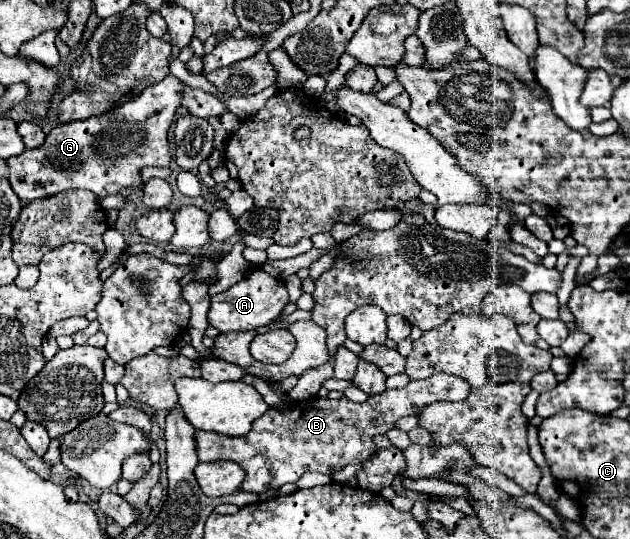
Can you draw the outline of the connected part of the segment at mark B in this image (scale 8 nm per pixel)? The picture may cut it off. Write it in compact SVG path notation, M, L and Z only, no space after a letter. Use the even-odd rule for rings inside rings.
M436 373L422 381L410 381L402 389L388 389L380 395L368 397L364 403L352 403L352 401L346 401L344 397L338 401L328 397L314 397L302 403L290 403L288 409L268 409L262 417L258 417L258 421L254 421L252 431L244 437L226 437L226 435L210 433L210 431L196 431L196 453L198 453L198 461L230 459L238 463L246 471L246 481L242 481L240 489L250 493L264 493L270 489L278 489L284 483L296 483L306 471L332 475L344 469L348 463L366 461L376 451L372 437L384 435L386 431L390 431L400 417L418 415L424 405L430 405L436 401L462 401L468 397L468 393L470 393L470 387L464 379L446 375L446 373Z

